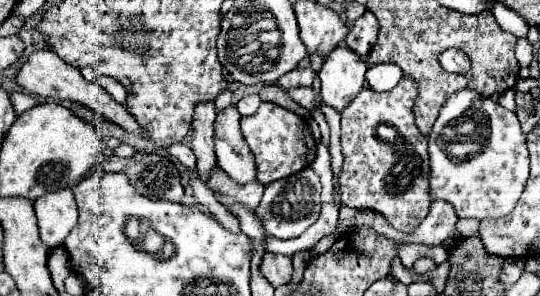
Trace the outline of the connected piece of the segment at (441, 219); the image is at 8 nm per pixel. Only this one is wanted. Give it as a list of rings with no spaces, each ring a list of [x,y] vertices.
[[[432,198],[430,212],[424,218],[424,222],[418,226],[418,230],[414,234],[396,232],[394,240],[438,246],[438,244],[444,244],[448,238],[456,236],[456,230],[454,230],[456,222],[458,222],[458,216],[454,214],[454,208],[450,208],[448,202]]]

